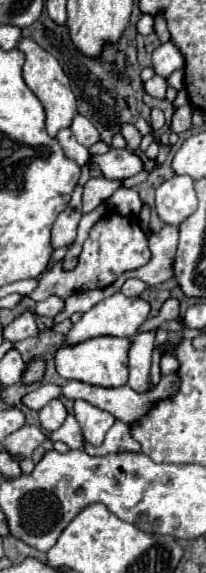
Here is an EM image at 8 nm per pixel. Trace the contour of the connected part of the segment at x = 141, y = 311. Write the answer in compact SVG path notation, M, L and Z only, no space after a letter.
M116 292L114 296L102 300L100 304L96 304L88 312L84 312L82 318L66 332L66 338L64 338L62 346L74 346L74 344L86 342L90 338L98 338L98 336L124 336L124 338L132 338L136 334L136 330L140 328L140 324L148 318L148 312L150 312L150 304L146 300L142 300L142 298L128 298L122 292Z

